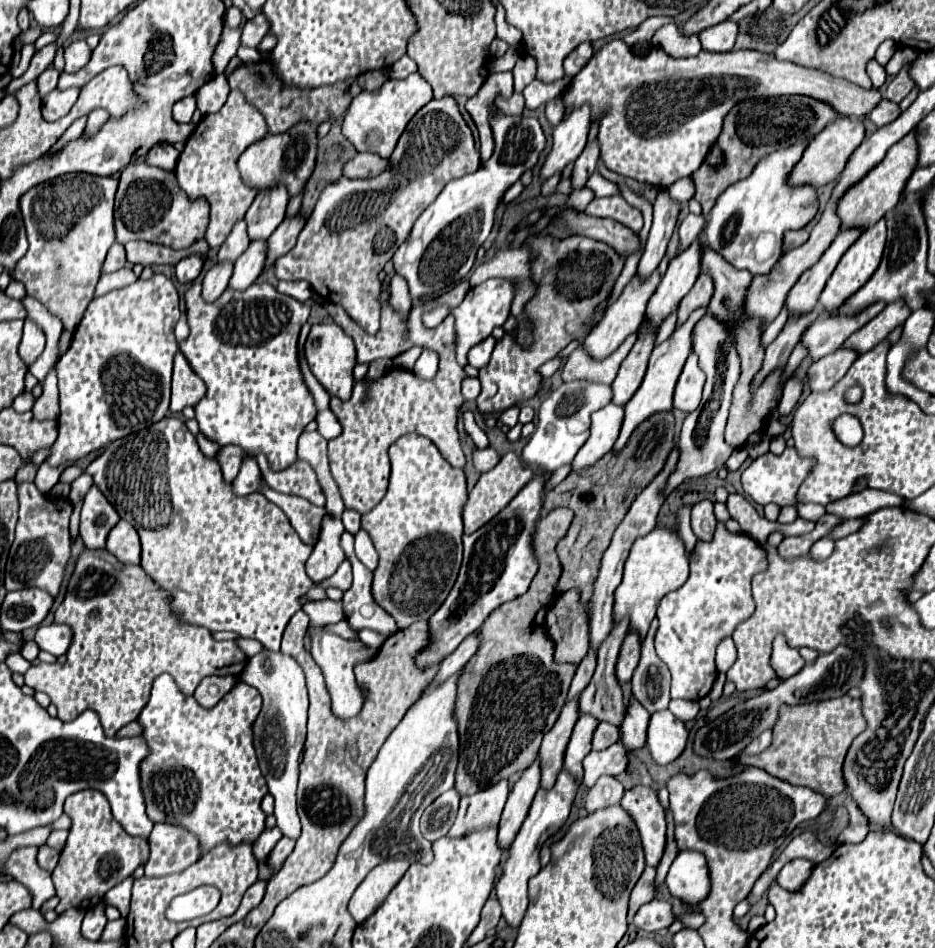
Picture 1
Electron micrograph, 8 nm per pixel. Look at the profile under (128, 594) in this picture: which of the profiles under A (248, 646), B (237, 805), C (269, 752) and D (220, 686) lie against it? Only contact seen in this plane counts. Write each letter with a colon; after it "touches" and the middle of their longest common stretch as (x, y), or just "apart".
A: touches (240, 648)
B: touches (153, 684)
C: touches (244, 667)
D: touches (213, 675)

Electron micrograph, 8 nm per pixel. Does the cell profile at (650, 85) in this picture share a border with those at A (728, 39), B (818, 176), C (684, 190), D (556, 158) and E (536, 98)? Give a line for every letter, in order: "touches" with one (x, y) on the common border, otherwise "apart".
A: touches (716, 51)
B: touches (851, 117)
C: touches (674, 181)
D: touches (580, 107)
E: touches (564, 87)

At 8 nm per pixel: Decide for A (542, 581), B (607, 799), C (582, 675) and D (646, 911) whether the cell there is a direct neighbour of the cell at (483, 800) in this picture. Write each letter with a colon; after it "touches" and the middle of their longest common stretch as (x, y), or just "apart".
A: touches (485, 788)
B: apart
C: apart
D: apart

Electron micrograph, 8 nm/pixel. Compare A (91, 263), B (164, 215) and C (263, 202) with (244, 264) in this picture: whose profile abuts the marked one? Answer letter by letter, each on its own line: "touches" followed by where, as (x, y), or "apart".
A: apart
B: apart
C: touches (258, 240)

